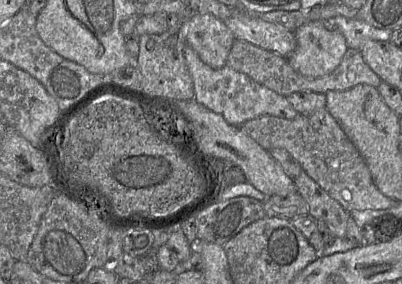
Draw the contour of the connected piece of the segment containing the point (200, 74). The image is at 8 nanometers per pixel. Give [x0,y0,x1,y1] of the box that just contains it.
[184,44,298,126]

